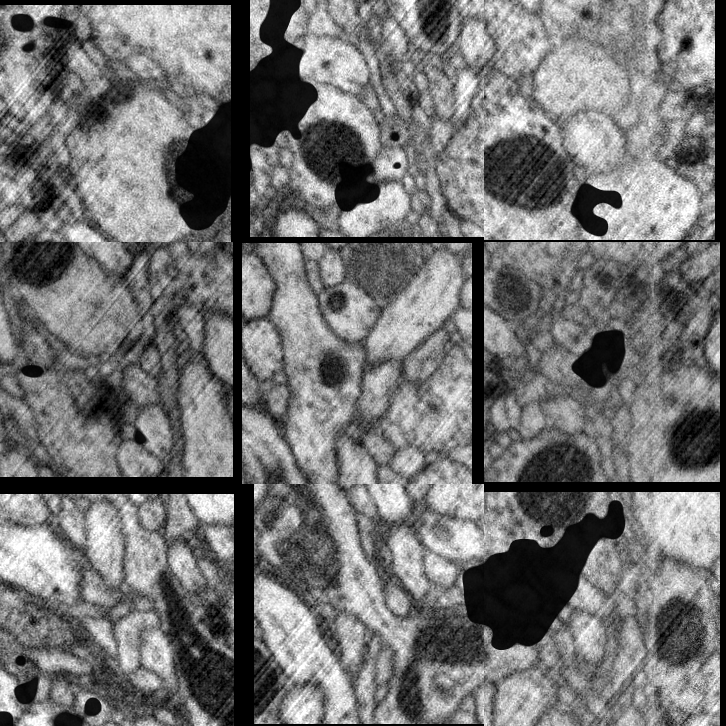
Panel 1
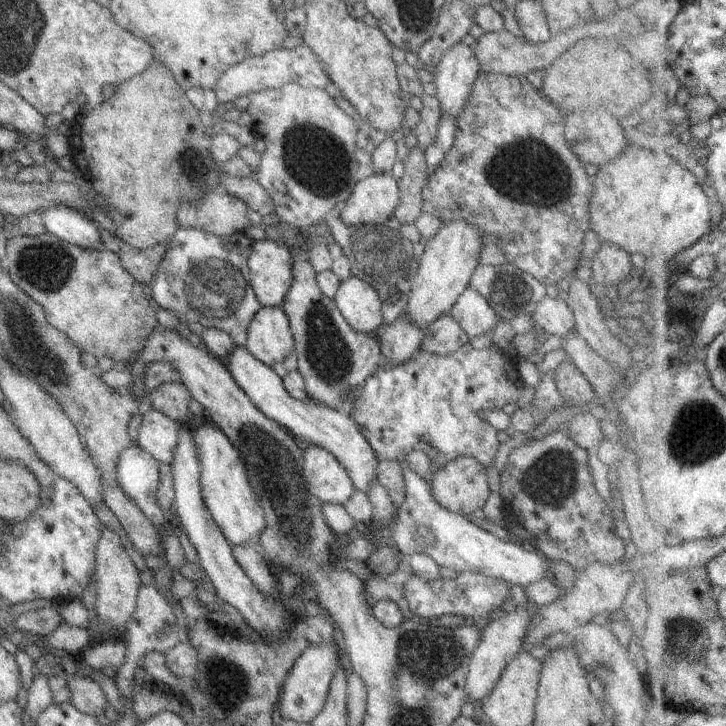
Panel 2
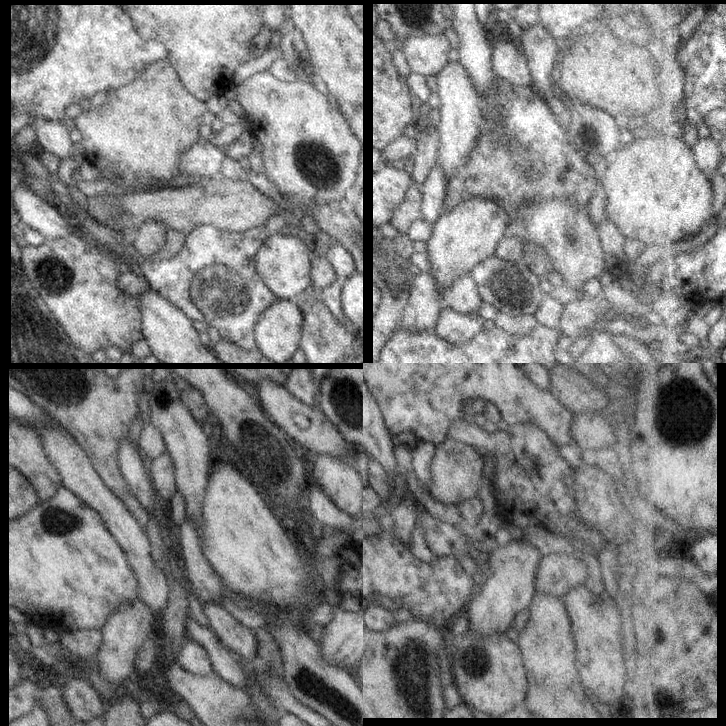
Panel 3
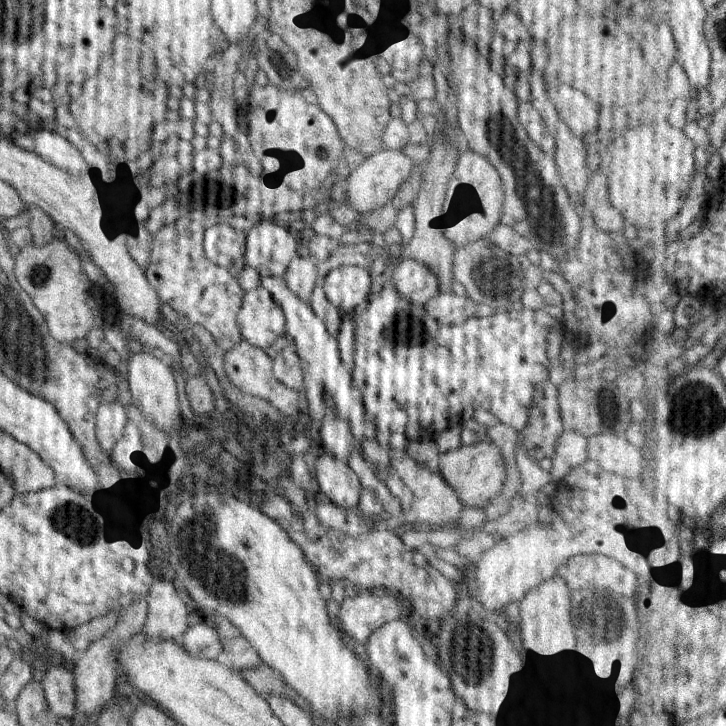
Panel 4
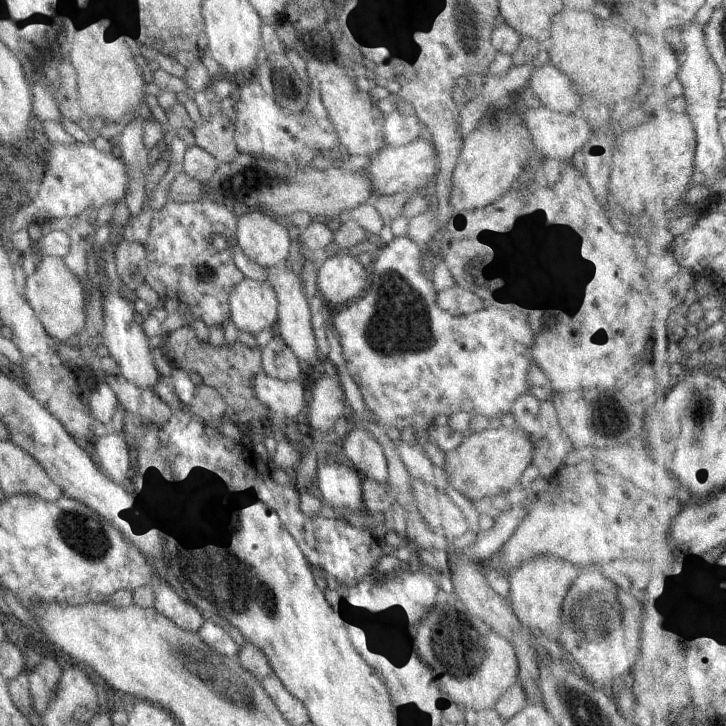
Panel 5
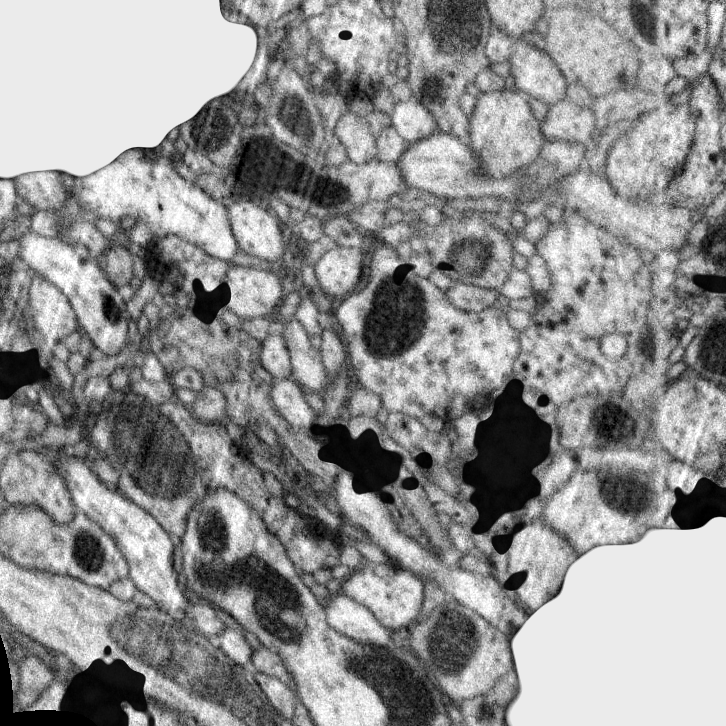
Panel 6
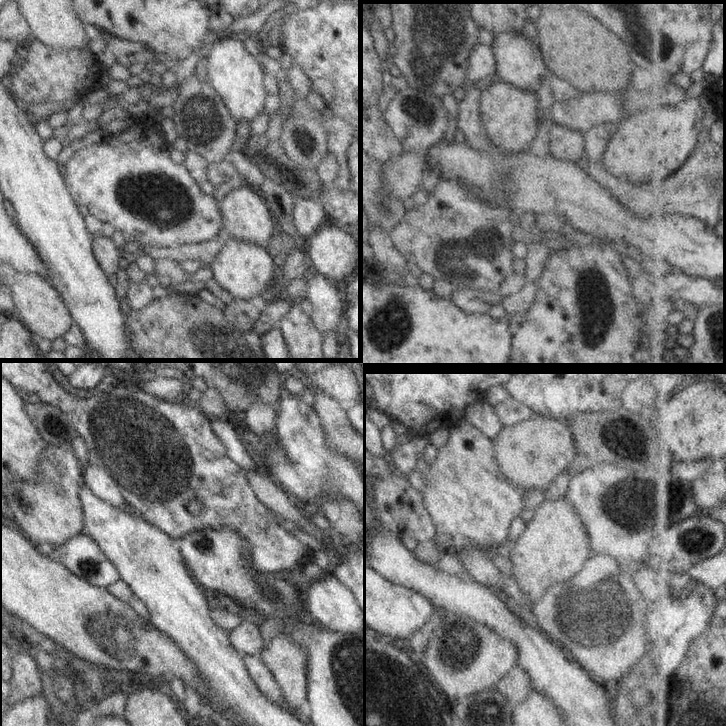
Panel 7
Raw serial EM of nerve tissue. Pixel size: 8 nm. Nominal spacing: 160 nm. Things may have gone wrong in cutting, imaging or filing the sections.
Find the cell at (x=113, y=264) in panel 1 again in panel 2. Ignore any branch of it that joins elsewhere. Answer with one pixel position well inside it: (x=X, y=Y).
(x=69, y=225)

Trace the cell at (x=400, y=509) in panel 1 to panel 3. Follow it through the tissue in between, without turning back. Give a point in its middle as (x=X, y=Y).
(x=306, y=424)

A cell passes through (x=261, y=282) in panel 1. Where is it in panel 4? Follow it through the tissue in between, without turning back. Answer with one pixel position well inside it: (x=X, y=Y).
(x=269, y=249)

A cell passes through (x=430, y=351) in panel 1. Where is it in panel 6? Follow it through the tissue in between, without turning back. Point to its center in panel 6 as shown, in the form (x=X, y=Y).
(x=467, y=298)

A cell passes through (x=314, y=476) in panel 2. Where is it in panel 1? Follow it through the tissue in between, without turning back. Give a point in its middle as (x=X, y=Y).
(x=324, y=375)

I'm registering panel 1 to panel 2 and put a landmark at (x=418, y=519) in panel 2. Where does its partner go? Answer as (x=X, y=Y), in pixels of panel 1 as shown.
(x=429, y=516)

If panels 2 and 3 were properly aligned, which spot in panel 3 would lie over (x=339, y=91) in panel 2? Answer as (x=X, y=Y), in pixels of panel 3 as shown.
(x=349, y=95)

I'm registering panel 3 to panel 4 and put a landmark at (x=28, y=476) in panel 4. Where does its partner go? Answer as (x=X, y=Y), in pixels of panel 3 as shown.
(x=37, y=481)

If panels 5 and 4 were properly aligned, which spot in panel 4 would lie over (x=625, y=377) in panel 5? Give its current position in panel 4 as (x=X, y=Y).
(x=625, y=377)

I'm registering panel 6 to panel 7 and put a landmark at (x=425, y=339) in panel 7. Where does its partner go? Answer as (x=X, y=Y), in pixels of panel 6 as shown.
(x=428, y=335)

